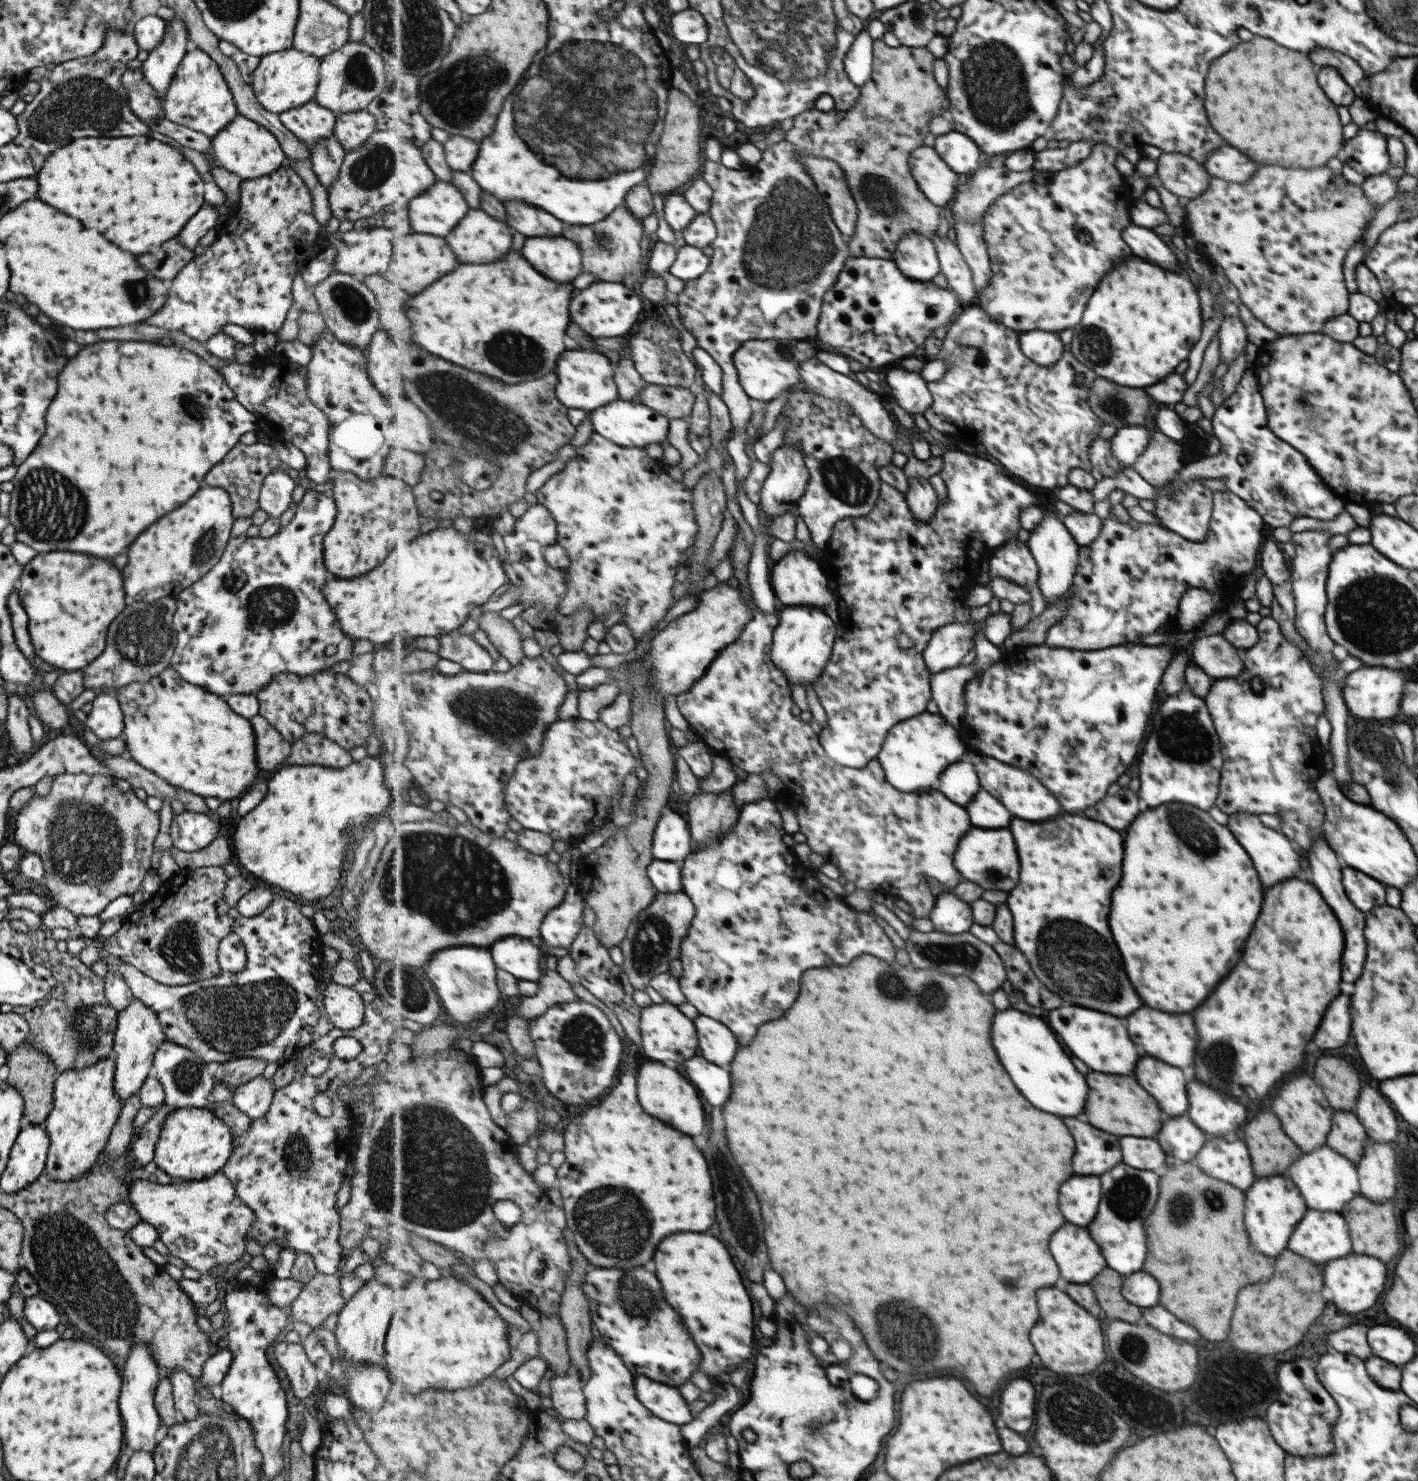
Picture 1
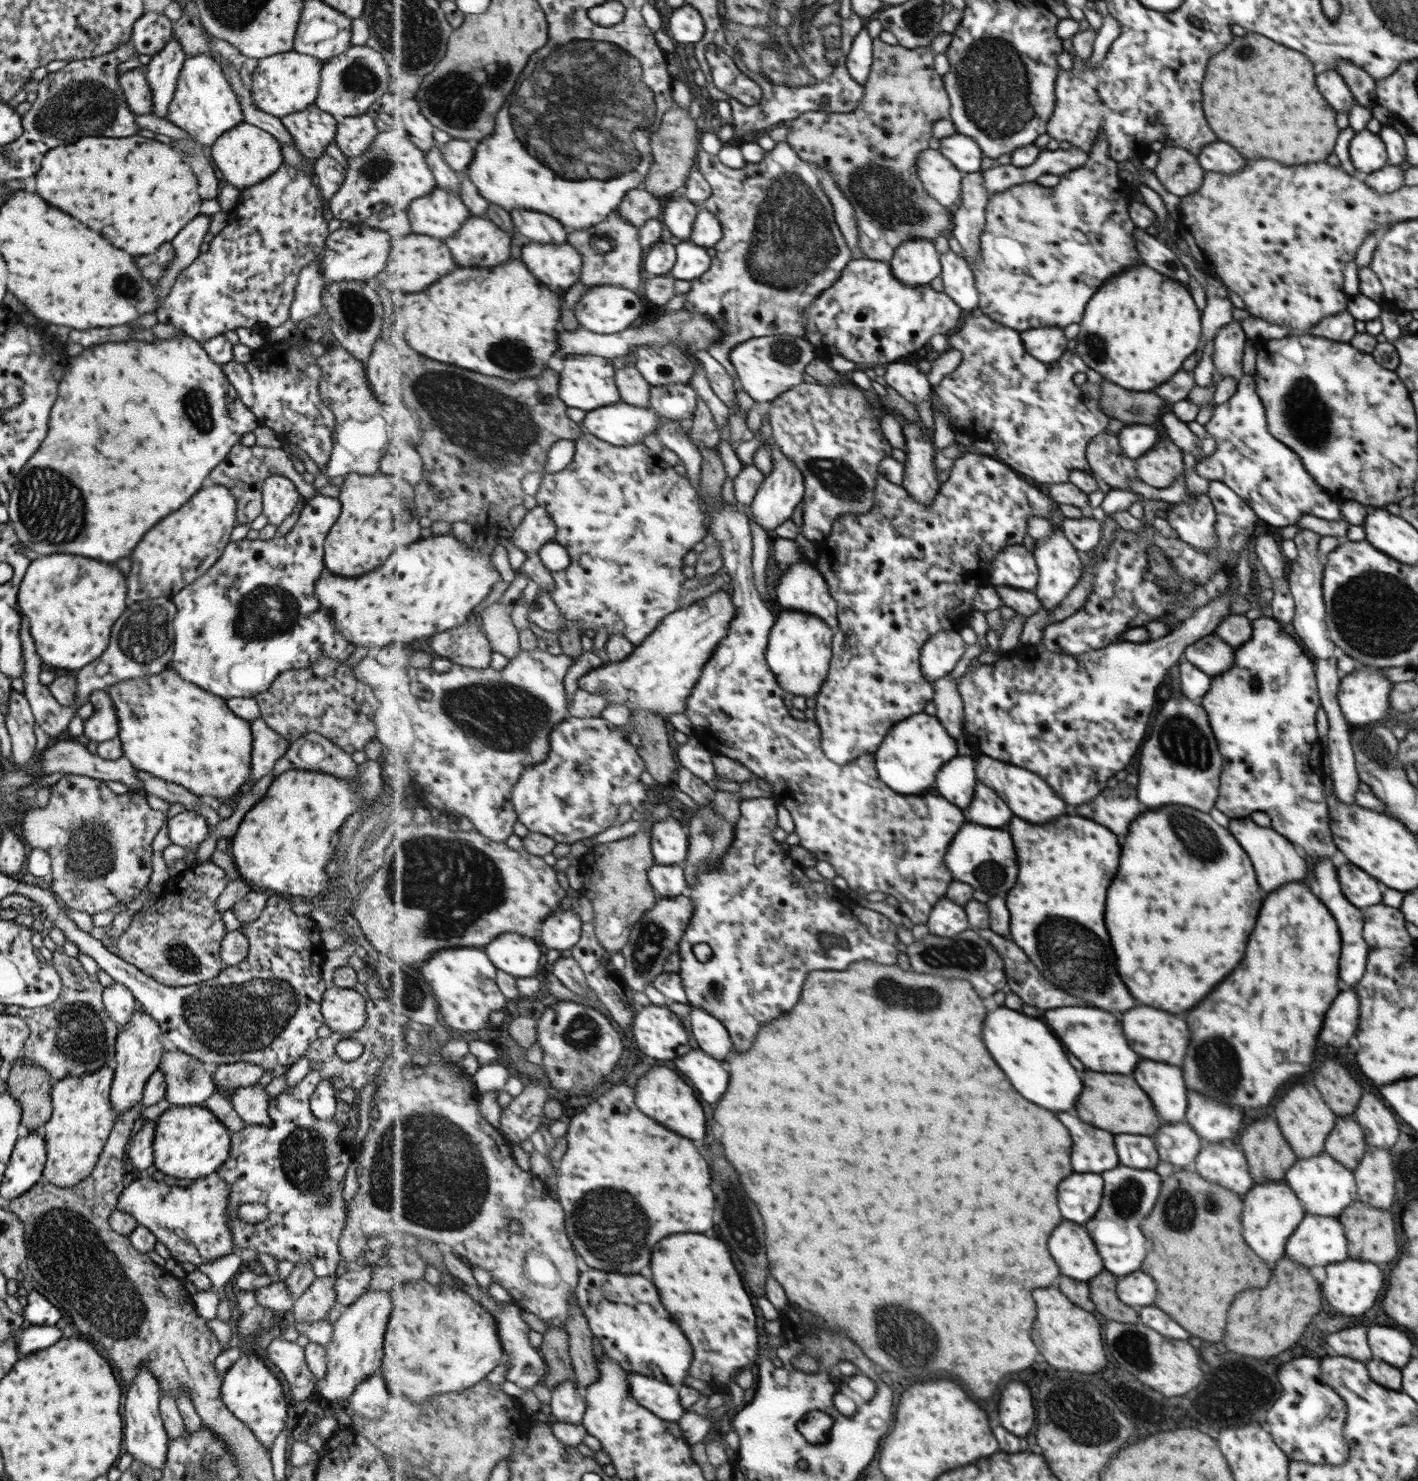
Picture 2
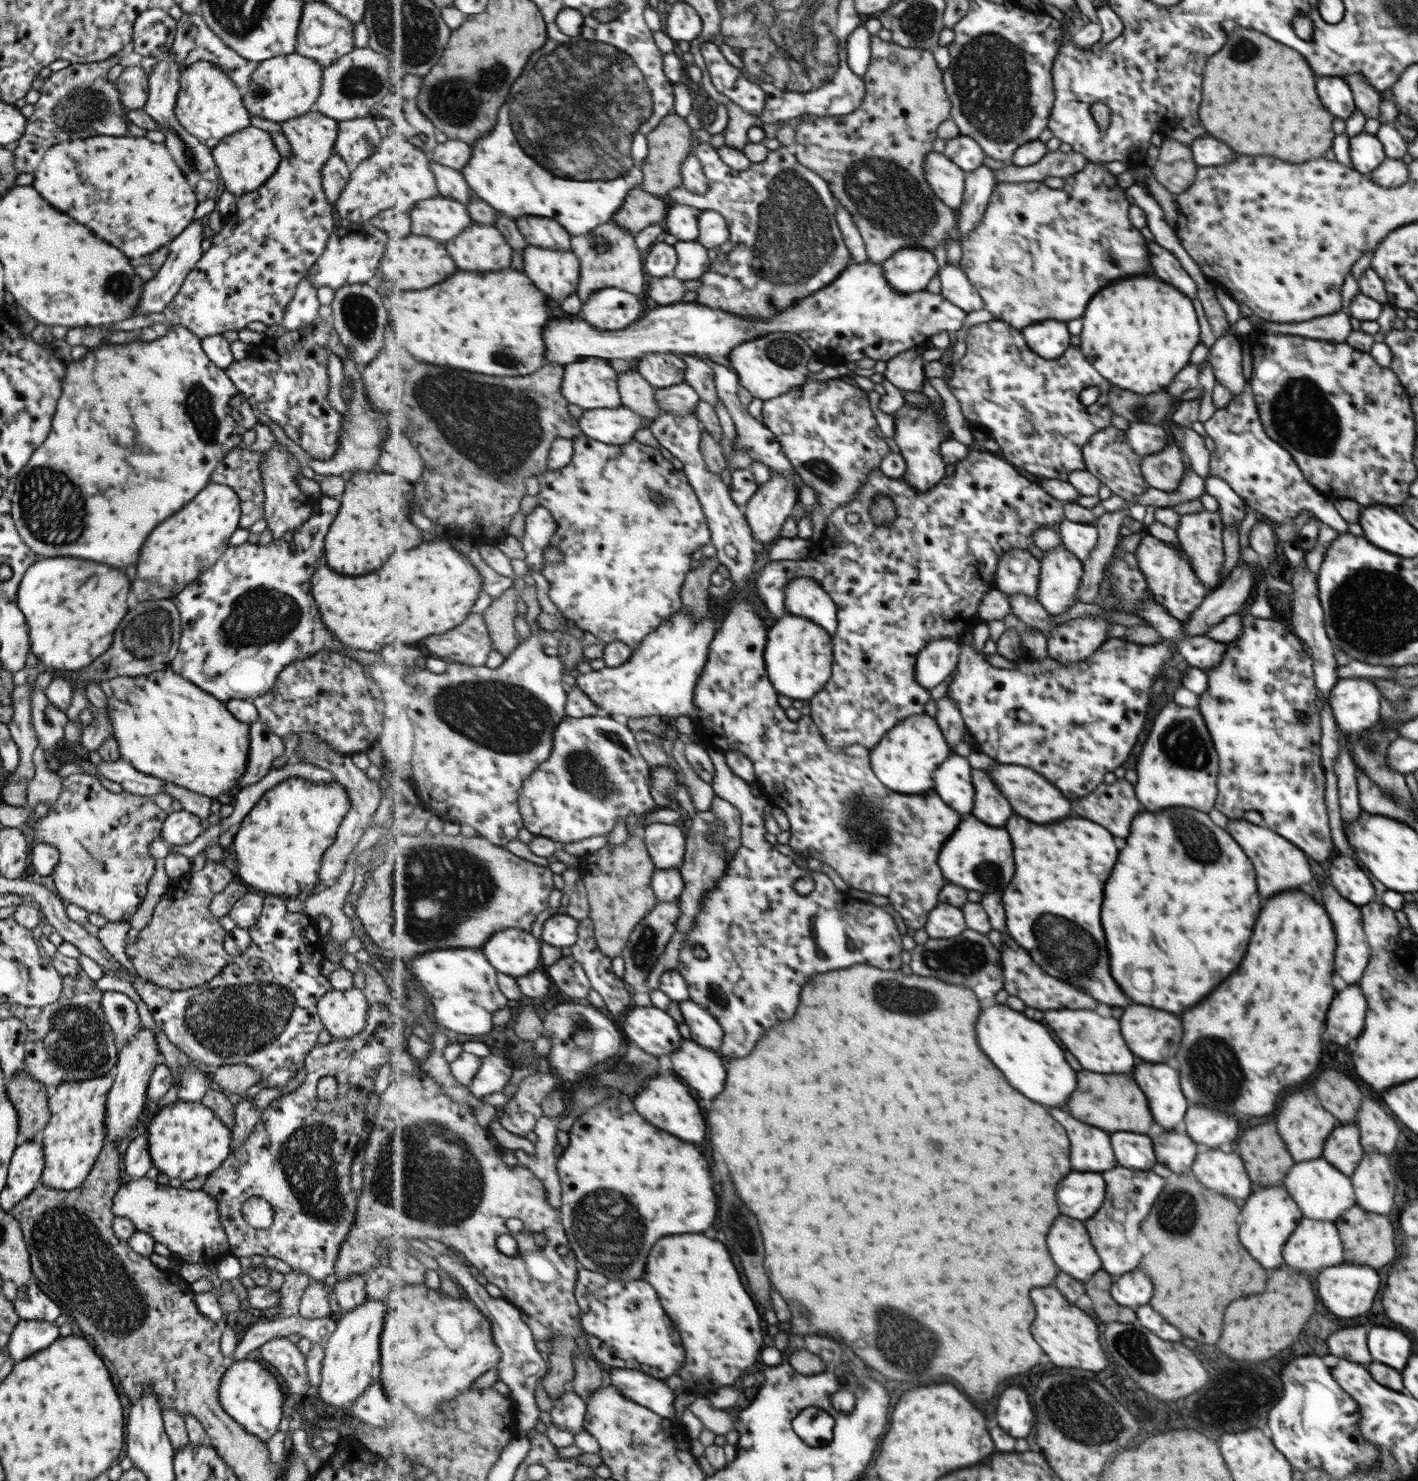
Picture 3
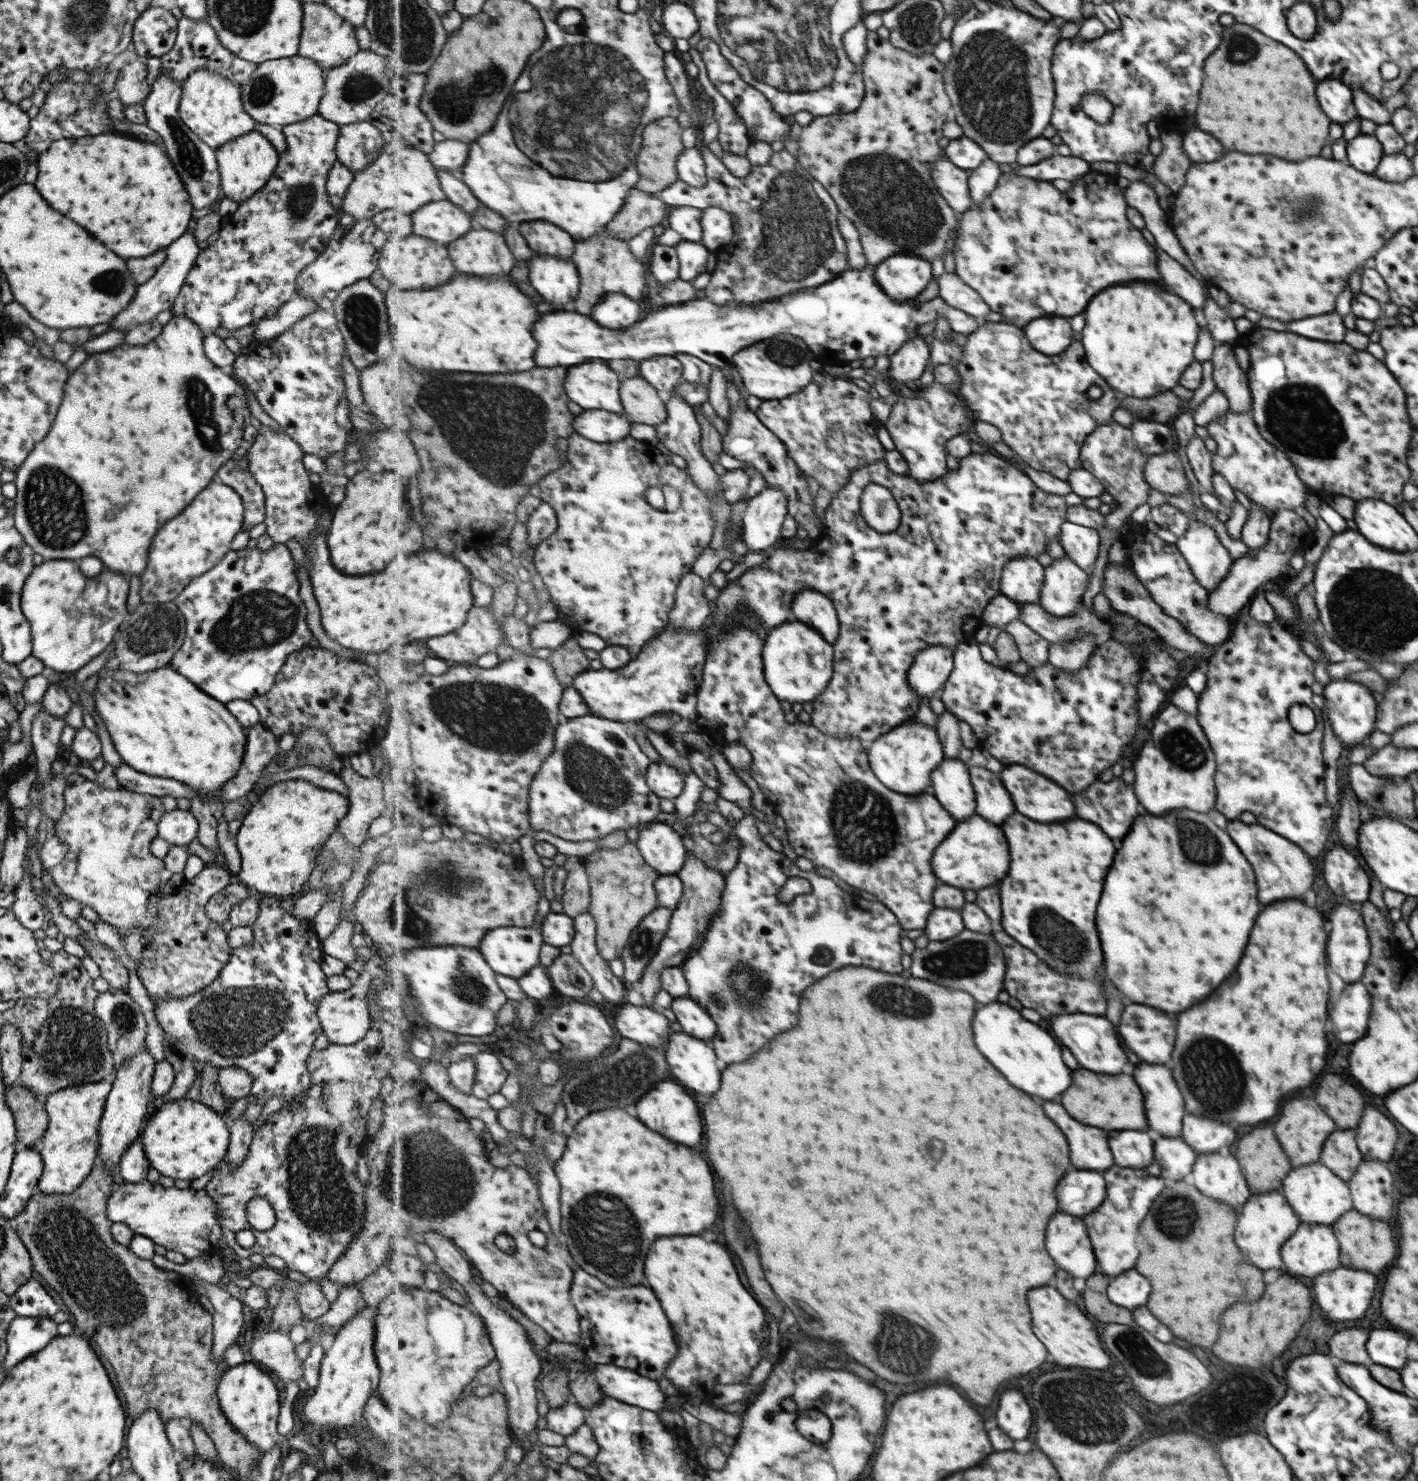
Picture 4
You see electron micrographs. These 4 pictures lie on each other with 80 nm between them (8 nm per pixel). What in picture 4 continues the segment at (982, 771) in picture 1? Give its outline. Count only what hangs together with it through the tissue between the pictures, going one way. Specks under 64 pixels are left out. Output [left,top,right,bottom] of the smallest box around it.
[1001,764,1073,822]

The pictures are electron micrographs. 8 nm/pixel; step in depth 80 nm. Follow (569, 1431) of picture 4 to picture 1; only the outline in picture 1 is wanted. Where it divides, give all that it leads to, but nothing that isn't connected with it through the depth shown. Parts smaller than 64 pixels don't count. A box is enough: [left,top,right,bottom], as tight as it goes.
[550,1365,587,1420]

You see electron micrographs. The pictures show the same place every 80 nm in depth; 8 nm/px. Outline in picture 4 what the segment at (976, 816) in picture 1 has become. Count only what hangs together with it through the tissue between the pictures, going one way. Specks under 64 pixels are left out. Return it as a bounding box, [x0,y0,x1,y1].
[970,766,1015,824]

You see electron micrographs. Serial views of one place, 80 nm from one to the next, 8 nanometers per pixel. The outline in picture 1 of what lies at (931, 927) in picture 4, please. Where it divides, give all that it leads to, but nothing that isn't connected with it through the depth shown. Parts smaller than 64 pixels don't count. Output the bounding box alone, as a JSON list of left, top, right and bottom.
[931,890,975,934]

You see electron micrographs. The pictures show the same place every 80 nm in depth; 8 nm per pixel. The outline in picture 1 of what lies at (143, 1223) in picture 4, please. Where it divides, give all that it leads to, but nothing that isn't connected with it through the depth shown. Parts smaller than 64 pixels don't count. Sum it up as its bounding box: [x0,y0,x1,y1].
[125,1171,254,1307]

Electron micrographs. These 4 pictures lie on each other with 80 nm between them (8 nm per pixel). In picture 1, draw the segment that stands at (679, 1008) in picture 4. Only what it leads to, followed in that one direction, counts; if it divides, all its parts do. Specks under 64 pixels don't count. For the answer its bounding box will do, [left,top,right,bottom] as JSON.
[694,1014,741,1068]

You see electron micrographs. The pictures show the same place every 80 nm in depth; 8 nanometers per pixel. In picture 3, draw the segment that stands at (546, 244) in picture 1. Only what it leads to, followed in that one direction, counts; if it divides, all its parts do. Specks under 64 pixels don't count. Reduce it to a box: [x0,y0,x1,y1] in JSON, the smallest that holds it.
[523,246,581,300]

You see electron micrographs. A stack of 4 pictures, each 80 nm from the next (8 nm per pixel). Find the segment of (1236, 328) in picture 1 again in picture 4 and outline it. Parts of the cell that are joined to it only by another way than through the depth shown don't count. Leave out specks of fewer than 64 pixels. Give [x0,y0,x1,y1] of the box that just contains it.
[1210,344,1251,413]

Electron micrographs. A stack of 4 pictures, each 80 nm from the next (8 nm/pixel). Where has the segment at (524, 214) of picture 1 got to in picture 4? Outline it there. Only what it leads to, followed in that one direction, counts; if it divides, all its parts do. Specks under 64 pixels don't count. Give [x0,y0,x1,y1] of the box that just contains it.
[521,222,575,258]

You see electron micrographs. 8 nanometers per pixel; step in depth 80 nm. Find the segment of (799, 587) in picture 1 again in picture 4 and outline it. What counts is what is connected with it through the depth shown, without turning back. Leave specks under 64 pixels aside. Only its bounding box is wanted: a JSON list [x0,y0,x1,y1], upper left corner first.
[793,590,840,644]

